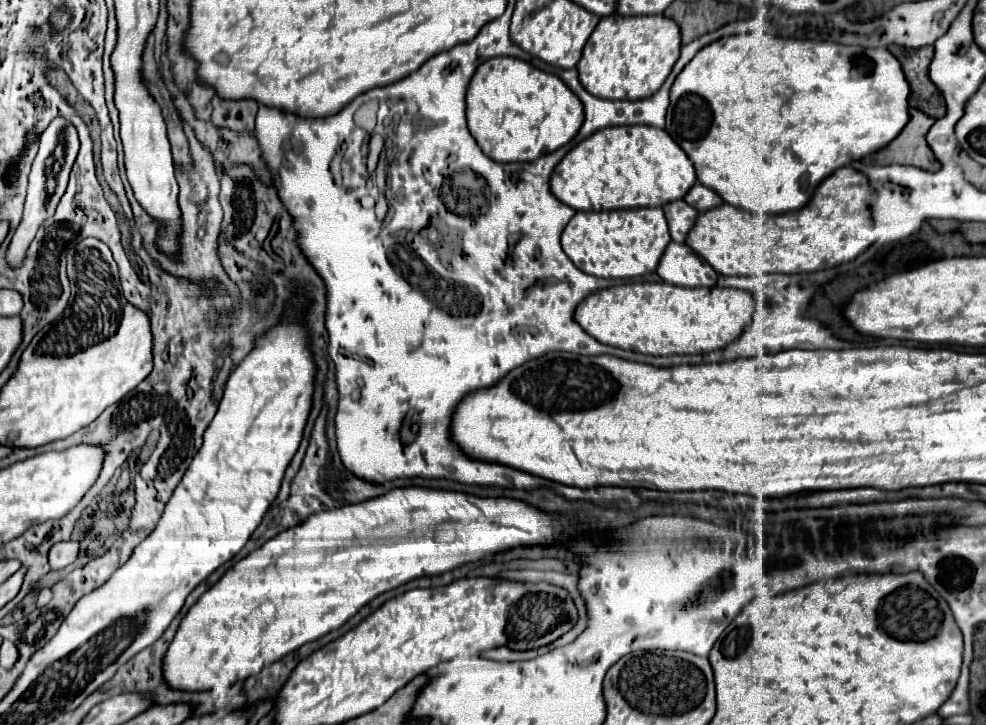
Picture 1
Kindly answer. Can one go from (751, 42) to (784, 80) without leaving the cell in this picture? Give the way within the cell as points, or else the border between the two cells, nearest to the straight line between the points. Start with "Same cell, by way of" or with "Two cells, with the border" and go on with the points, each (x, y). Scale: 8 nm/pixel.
Same cell, by way of (784, 73)

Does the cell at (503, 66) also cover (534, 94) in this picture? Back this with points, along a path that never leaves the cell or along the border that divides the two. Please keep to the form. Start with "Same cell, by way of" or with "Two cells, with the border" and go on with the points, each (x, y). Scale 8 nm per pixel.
Same cell, by way of (510, 63)

